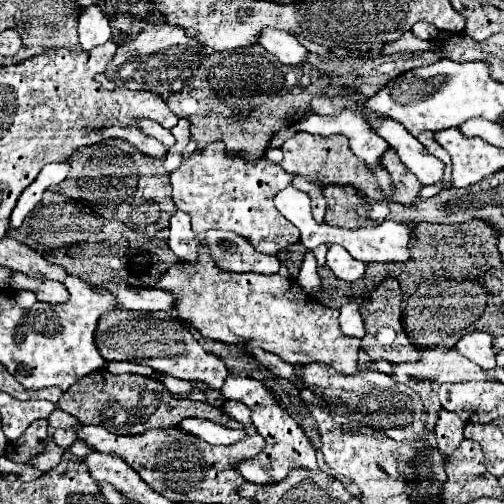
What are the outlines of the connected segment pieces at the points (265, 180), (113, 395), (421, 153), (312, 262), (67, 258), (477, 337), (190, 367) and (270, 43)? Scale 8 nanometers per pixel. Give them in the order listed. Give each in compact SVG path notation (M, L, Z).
M214 142L202 152L184 158L182 166L170 178L172 200L178 210L190 214L194 232L206 232L212 228L232 230L238 236L244 236L256 252L272 256L278 256L280 250L300 240L298 228L274 206L274 196L294 180L294 174L284 172L266 158L248 164L244 158L228 154L222 142Z
M98 370L72 384L66 392L62 392L58 400L58 408L72 414L80 424L104 426L112 434L120 434L120 436L144 434L146 430L152 428L178 426L184 418L206 418L218 424L226 424L230 420L218 408L206 402L174 400L166 390L166 386L162 386L158 380L150 380L146 376L136 376L136 374L114 376L108 370Z
M370 114L370 122L376 126L378 134L398 152L402 164L420 180L422 186L430 186L442 180L444 162L428 154L428 150L416 138L412 138L404 126L392 122L392 118L380 120L376 114Z
M306 252L304 256L304 262L302 262L302 268L300 268L300 274L298 274L298 284L304 288L306 294L314 294L314 292L320 292L320 278L318 278L318 266L316 266L316 258L312 252Z
M50 190L44 192L40 204L26 216L24 224L18 230L10 230L10 236L42 254L48 262L60 264L68 274L92 284L118 278L136 288L152 288L156 278L178 260L168 248L166 238L148 238L120 220L106 220L94 214L92 208Z
M472 332L462 336L454 350L476 362L482 370L492 370L496 366L496 358L492 354L492 336L486 332Z
M112 310L100 318L96 326L96 348L102 358L112 362L136 362L150 366L162 376L174 376L182 380L202 380L210 388L220 390L228 372L216 354L206 352L200 342L190 334L186 326L178 322L172 312L132 312Z
M262 30L258 44L264 46L270 54L274 54L282 64L298 66L308 56L308 50L292 34L280 30Z

